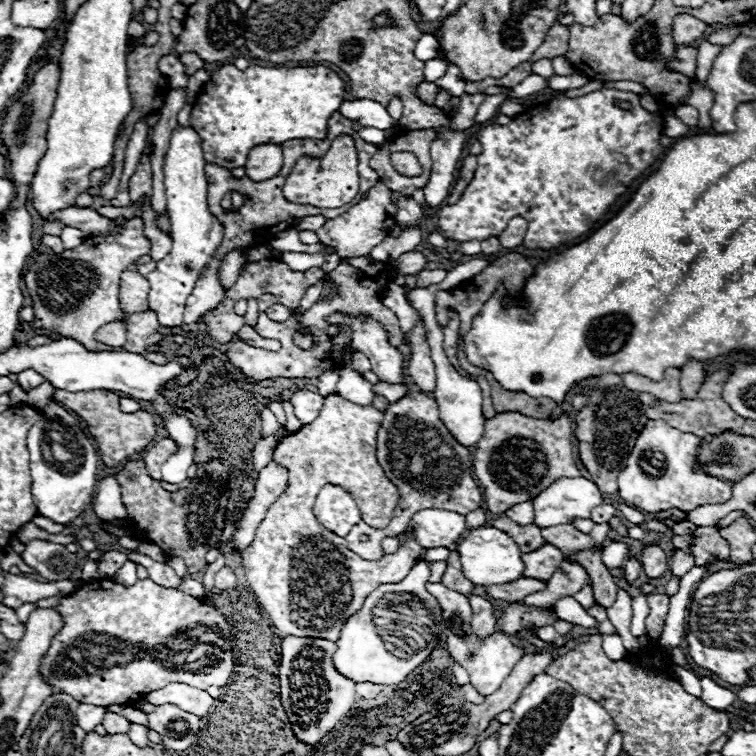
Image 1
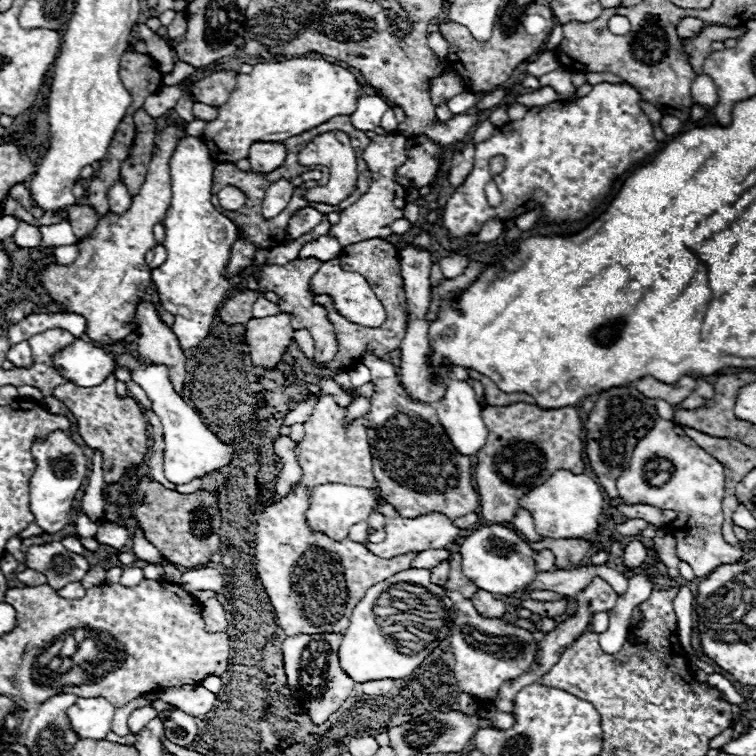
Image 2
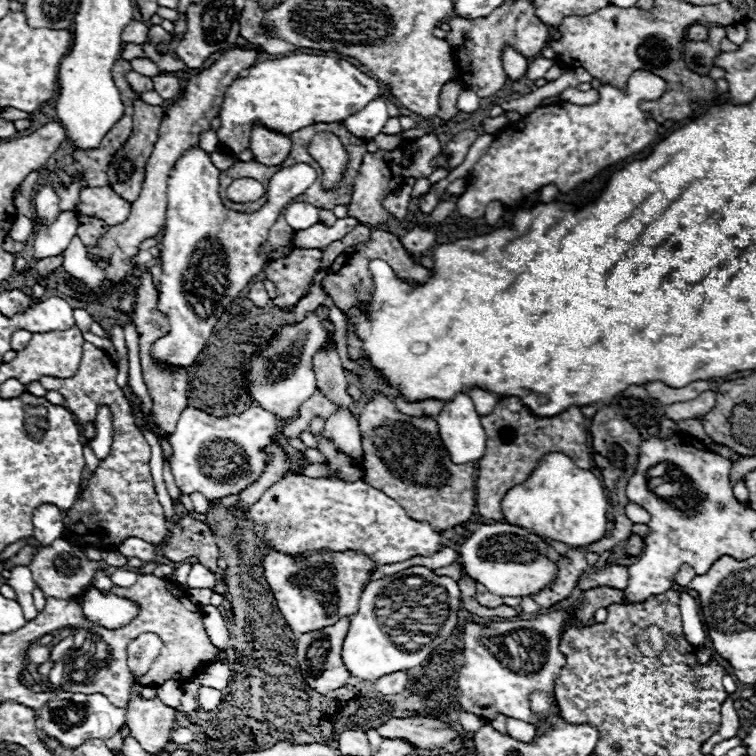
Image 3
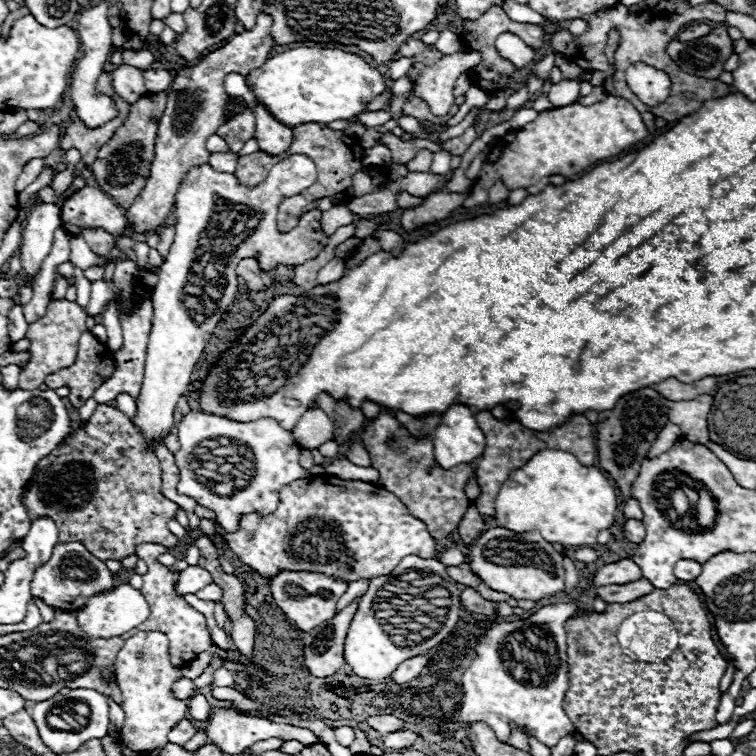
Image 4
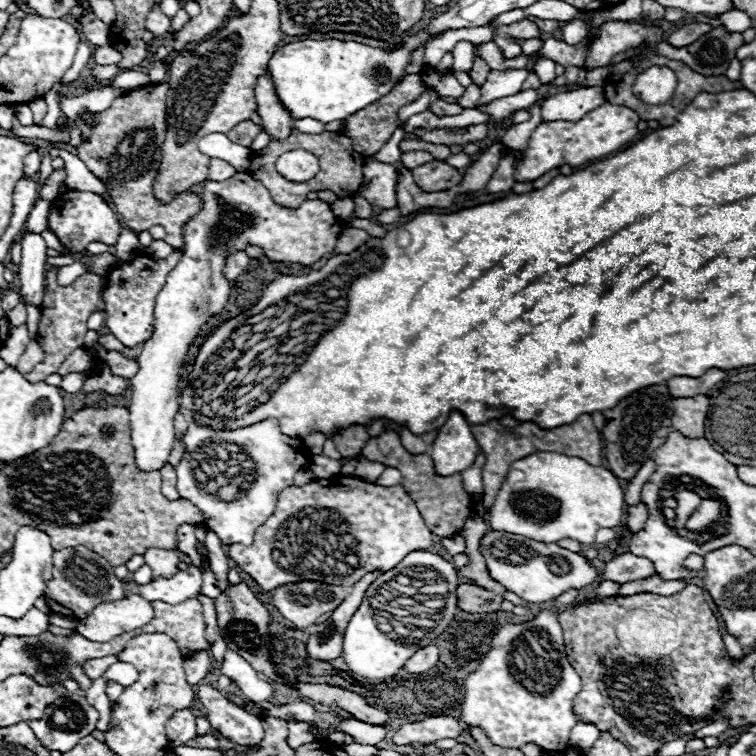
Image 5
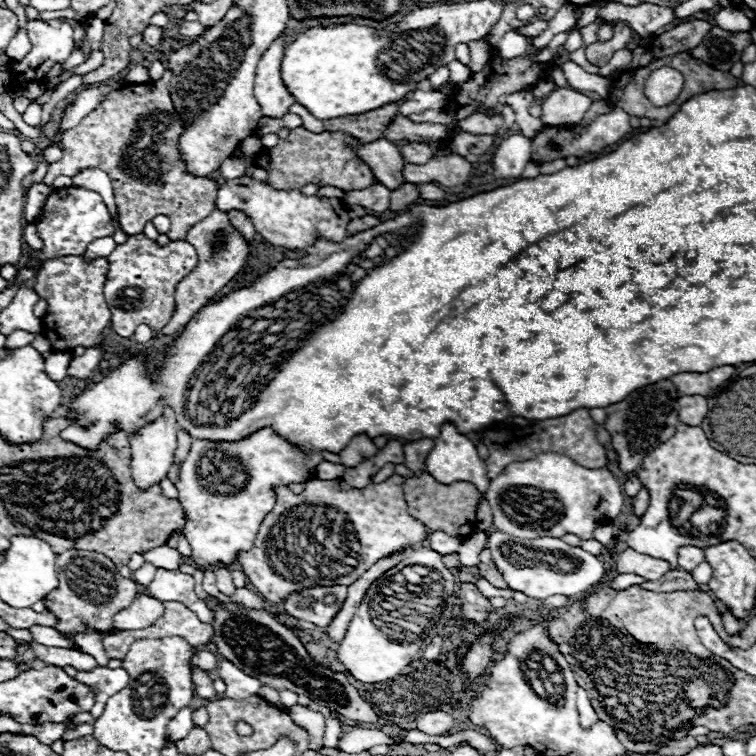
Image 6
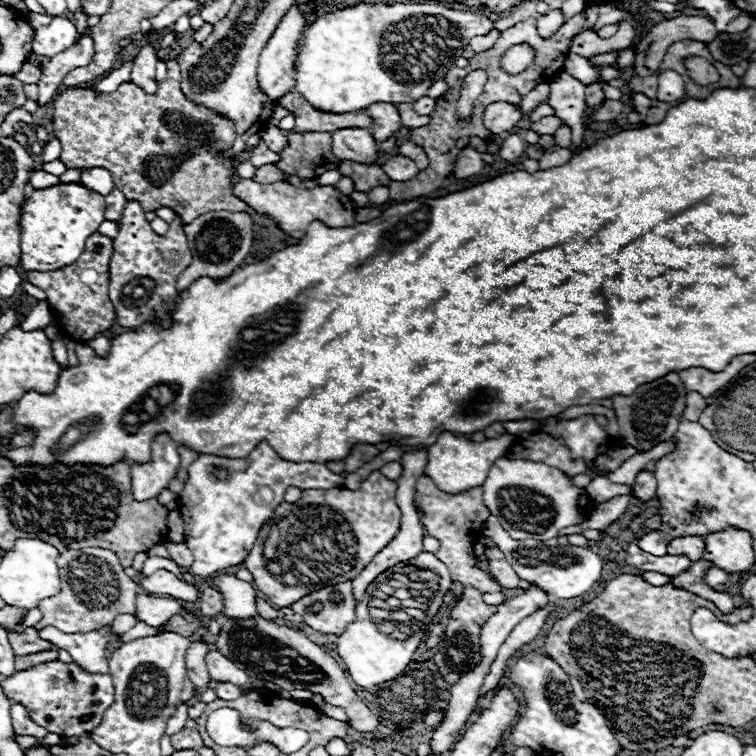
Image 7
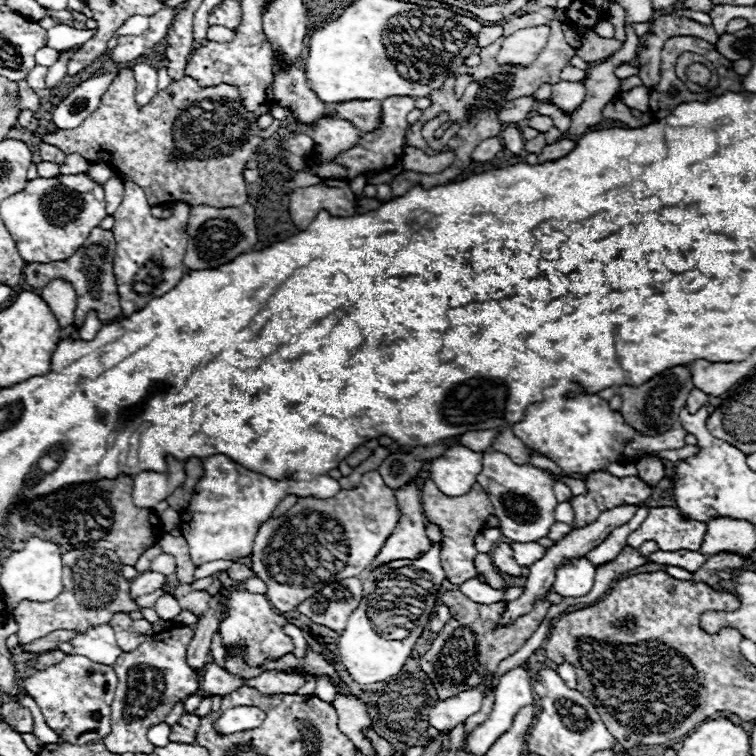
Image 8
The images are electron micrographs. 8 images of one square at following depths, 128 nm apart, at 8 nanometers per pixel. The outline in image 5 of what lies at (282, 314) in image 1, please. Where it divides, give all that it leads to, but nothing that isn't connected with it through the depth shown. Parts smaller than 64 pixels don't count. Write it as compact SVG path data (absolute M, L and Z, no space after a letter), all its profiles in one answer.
M242 250L234 252L234 254L232 254L232 256L228 256L228 260L226 260L224 276L226 276L228 280L236 280L236 278L246 270L248 262L250 262L250 258L248 258L248 254L246 254L246 252L242 252Z

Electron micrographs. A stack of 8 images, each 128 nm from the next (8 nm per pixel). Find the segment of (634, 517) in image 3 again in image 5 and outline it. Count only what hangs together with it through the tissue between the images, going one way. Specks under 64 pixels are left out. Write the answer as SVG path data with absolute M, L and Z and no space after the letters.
M652 460L644 462L644 466L640 468L640 472L638 472L638 474L632 478L632 482L626 486L626 500L630 500L632 504L640 500L642 486L644 486L644 482L650 478L652 472L654 472L654 462L652 462Z

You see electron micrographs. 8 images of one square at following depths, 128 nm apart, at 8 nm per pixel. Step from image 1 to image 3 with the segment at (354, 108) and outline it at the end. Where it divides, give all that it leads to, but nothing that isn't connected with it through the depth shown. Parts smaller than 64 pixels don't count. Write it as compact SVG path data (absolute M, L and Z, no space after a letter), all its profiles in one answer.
M376 98L368 104L368 108L364 108L360 114L348 116L348 120L344 120L342 124L360 138L372 138L384 128L386 120L388 120L386 104L382 98Z

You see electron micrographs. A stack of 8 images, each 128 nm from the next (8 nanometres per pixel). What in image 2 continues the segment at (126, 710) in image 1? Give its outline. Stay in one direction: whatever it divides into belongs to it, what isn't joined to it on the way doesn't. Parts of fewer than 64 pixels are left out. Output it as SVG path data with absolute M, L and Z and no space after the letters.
M150 704L144 706L144 708L136 708L136 710L132 712L132 716L128 718L128 728L132 730L132 734L138 734L156 714L158 714L158 710L152 708Z

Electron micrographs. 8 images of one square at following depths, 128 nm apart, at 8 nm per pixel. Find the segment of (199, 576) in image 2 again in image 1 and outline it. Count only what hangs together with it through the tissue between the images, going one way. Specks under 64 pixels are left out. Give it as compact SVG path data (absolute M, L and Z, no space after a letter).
M222 568L218 574L216 574L216 588L220 590L228 590L228 588L234 588L236 586L236 576L230 568Z

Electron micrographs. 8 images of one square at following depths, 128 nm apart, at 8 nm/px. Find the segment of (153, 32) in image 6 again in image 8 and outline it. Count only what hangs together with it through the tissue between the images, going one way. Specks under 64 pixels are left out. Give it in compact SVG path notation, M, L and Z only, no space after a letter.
M134 64L134 78L136 78L136 104L138 108L142 108L144 104L150 104L150 100L156 96L156 68L148 66L148 64Z

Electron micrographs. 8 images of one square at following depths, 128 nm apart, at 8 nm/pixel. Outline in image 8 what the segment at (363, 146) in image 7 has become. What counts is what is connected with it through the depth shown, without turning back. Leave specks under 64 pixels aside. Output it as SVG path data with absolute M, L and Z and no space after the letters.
M324 116L314 124L312 140L322 162L330 162L338 152L352 148L358 140L358 128L338 116Z

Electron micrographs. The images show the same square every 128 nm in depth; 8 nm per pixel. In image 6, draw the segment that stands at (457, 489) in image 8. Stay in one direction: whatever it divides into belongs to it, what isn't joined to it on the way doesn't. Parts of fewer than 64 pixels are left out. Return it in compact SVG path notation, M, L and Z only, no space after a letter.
M444 424L444 426L440 428L440 436L434 440L434 448L432 448L432 452L428 454L424 468L426 468L426 472L428 472L432 478L436 478L440 484L470 482L470 484L478 486L482 499L476 514L476 528L480 531L487 531L490 528L493 523L493 516L485 498L486 488L488 488L490 484L490 480L488 480L488 472L486 472L486 462L478 456L476 446L474 446L466 436L462 436L452 424Z

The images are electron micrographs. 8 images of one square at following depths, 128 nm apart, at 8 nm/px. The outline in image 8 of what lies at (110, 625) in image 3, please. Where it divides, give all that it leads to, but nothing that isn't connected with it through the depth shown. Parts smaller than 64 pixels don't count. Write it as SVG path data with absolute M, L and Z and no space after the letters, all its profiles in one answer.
M160 596L156 606L154 606L154 612L162 618L162 620L172 620L176 618L182 610L178 606L178 602L172 598L172 596Z

